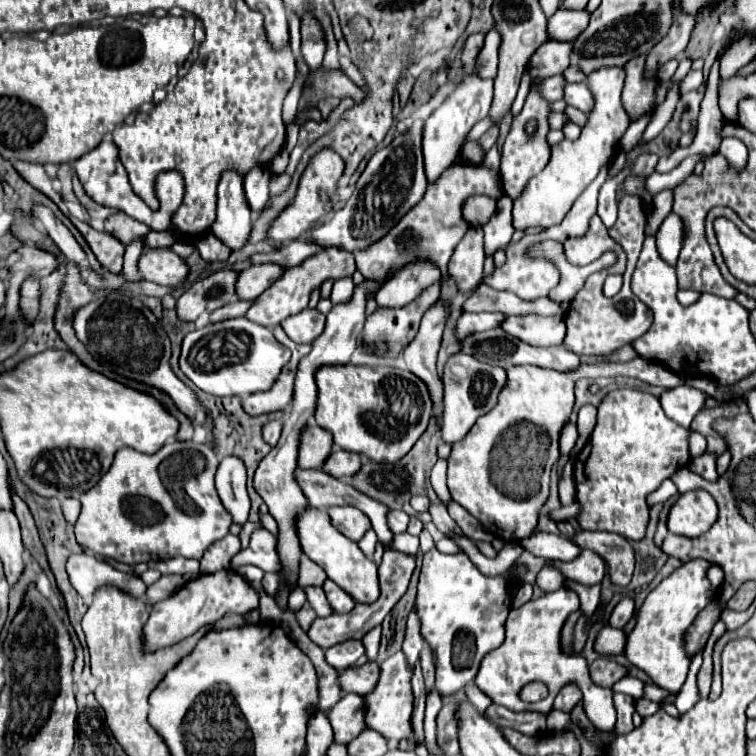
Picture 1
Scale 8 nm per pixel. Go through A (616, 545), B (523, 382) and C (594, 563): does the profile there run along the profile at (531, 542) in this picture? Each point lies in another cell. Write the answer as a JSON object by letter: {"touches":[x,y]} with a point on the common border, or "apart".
{"A":{"touches":[575,544]},"B":{"touches":[526,536]},"C":{"touches":[564,561]}}

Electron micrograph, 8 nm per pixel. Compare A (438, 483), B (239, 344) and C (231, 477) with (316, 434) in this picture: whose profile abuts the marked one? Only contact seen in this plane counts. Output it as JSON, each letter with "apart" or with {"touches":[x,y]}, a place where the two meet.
{"A":"apart","B":"apart","C":"apart"}

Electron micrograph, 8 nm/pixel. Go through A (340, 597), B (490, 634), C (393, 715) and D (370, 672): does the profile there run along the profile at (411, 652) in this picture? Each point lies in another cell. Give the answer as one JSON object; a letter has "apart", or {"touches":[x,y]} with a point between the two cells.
{"A":"apart","B":{"touches":[418,626]},"C":{"touches":[405,659]},"D":"apart"}

